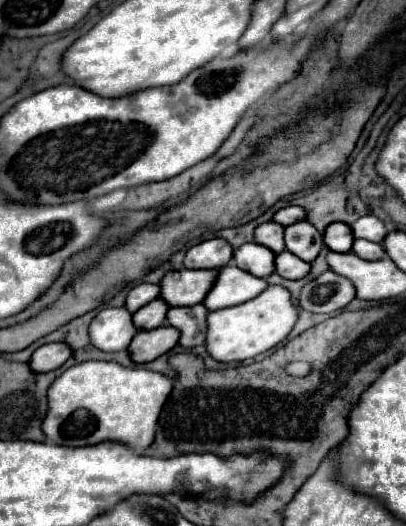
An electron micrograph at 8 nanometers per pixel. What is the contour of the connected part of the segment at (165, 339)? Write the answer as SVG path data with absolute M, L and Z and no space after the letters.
M170 325L156 327L152 331L138 331L128 351L134 363L148 363L148 361L162 357L172 347L176 347L178 339L180 339L180 331L176 331Z

